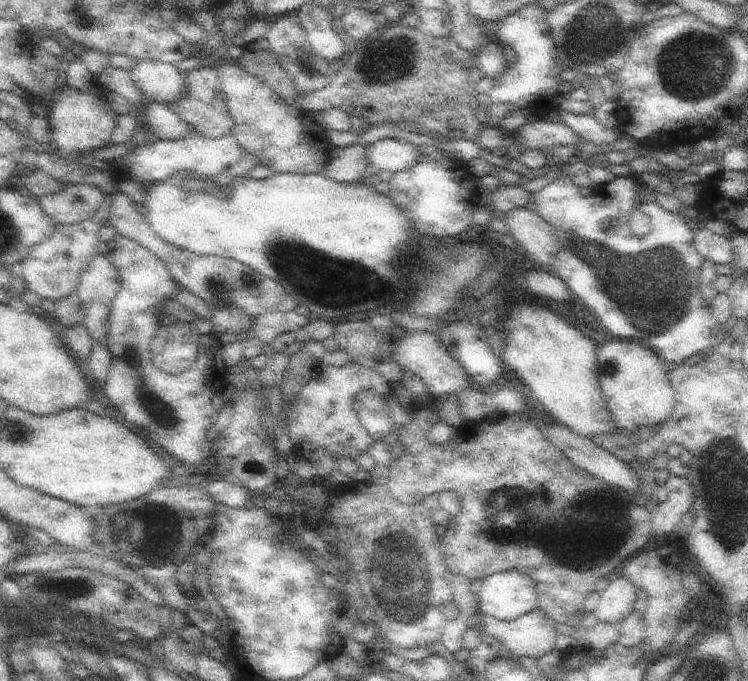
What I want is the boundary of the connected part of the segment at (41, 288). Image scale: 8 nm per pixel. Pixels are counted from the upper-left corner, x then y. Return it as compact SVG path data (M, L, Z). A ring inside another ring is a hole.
M106 194L102 206L90 220L71 225L58 223L54 236L44 242L38 242L34 250L30 250L30 256L22 260L20 271L26 288L36 292L42 299L49 298L54 302L69 294L77 294L82 274L90 268L94 256L98 254L98 231L108 220L110 210L112 210L112 195Z

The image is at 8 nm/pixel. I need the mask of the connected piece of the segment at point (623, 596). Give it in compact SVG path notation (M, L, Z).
M619 573L614 575L610 584L602 590L598 608L596 612L593 612L597 622L602 622L602 624L624 622L634 610L638 592L634 582L630 582Z

